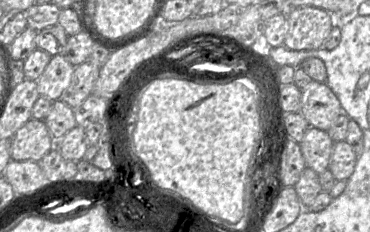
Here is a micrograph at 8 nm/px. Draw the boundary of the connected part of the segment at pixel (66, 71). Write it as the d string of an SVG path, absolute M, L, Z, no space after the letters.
M62 54L51 57L42 75L38 78L38 91L41 96L58 100L71 83L74 66Z

